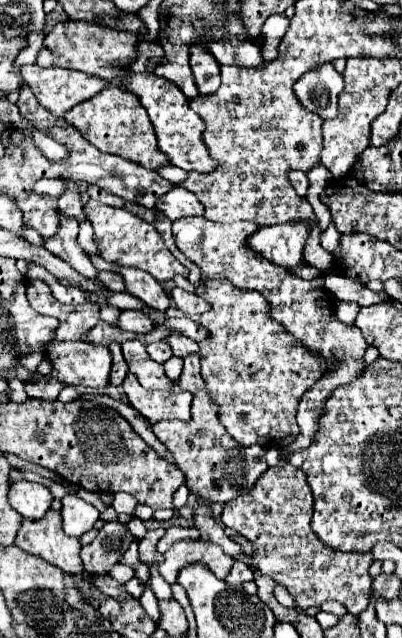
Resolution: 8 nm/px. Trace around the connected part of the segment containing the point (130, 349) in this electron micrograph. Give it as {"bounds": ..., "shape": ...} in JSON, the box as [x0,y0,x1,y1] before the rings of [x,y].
{"bounds":[123,341,173,391],"shape":[[[141,341],[123,343],[123,355],[125,355],[125,361],[129,365],[129,371],[133,375],[137,375],[139,383],[145,389],[165,391],[165,389],[169,389],[173,385],[171,379],[165,375],[163,367],[159,363],[155,363],[147,355],[147,349],[145,349],[145,345]]]}

